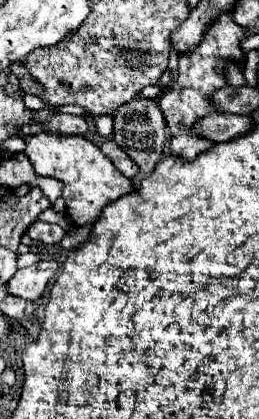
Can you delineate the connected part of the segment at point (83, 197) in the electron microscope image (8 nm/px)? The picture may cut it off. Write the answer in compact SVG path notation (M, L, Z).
M40 131L36 135L26 135L24 143L26 147L22 153L30 159L34 171L40 177L56 177L64 185L62 197L66 201L66 213L78 227L94 223L108 203L132 191L132 181L126 179L112 165L112 161L104 157L104 153L100 153L98 145L82 135L58 135Z

